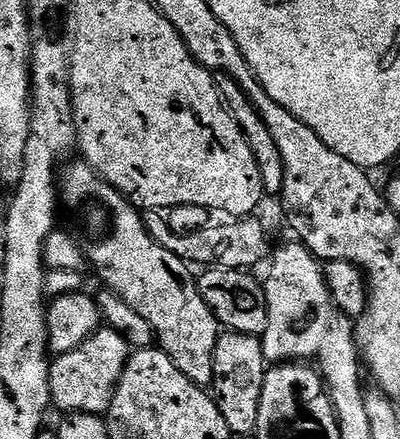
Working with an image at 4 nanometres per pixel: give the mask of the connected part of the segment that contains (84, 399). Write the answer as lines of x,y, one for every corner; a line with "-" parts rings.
100,328
77,348
73,348
73,352
58,355
52,361
49,372
52,407
56,411
63,410
64,415
106,415
132,353
132,347
127,345
119,333
110,328

